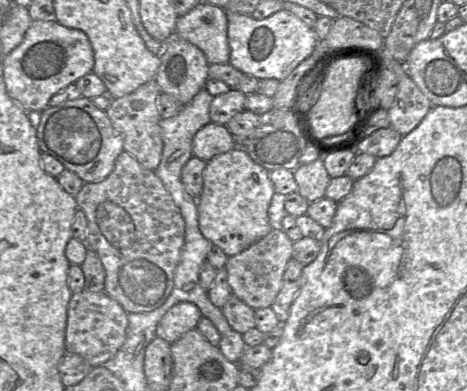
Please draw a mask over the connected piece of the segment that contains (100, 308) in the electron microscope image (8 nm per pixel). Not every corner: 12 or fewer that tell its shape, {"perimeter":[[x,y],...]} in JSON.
{"perimeter":[[104,290],[72,294],[66,353],[94,368],[124,344],[128,316]]}

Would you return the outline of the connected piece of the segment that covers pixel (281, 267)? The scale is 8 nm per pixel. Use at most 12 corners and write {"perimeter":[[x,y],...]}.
{"perimeter":[[272,229],[225,269],[231,295],[271,307],[293,243]]}

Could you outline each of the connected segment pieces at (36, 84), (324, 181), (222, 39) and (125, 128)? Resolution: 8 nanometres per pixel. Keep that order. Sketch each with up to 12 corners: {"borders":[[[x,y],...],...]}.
{"borders":[[[32,21],[2,60],[8,96],[37,116],[92,72],[87,35]],[[322,158],[294,170],[297,192],[310,203],[331,180]],[[206,2],[175,30],[210,65],[229,63],[225,9]],[[153,79],[105,111],[123,151],[155,171],[163,152]]]}

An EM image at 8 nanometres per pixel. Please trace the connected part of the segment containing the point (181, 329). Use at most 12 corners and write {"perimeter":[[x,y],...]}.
{"perimeter":[[180,302],[162,317],[156,337],[172,344],[196,329],[201,311]]}

